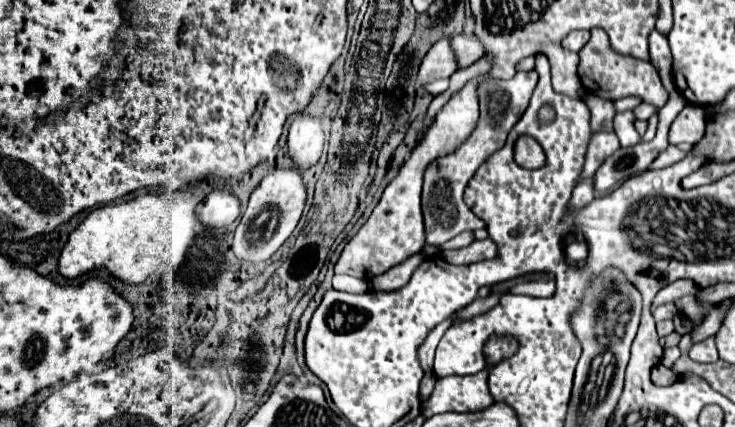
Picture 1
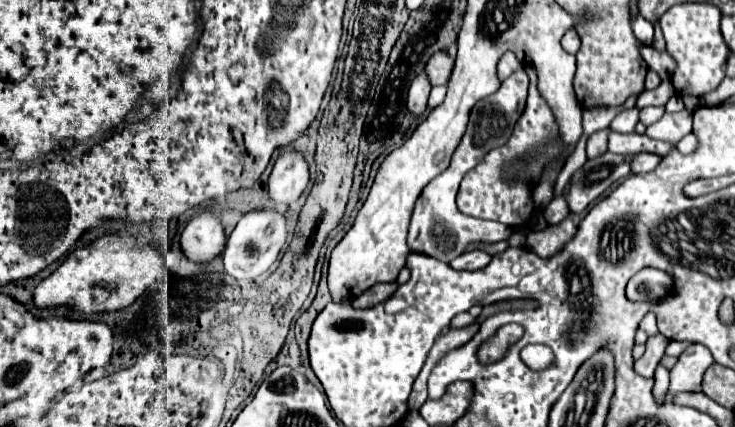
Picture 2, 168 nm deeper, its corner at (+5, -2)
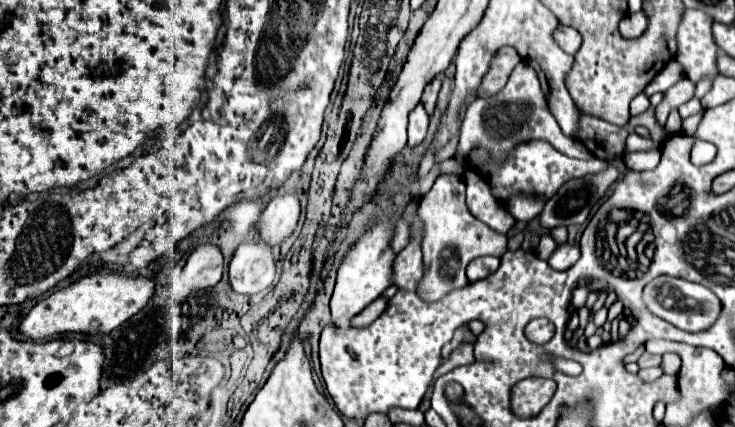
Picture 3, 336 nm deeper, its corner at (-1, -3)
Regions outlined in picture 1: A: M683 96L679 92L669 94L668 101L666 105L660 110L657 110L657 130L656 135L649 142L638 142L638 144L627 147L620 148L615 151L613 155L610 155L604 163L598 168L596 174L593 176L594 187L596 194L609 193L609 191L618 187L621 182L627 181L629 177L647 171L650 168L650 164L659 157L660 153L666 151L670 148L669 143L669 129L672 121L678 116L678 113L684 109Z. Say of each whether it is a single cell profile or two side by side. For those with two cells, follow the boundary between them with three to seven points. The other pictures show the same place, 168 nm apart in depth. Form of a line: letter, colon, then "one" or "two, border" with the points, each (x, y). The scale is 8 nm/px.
A: one

